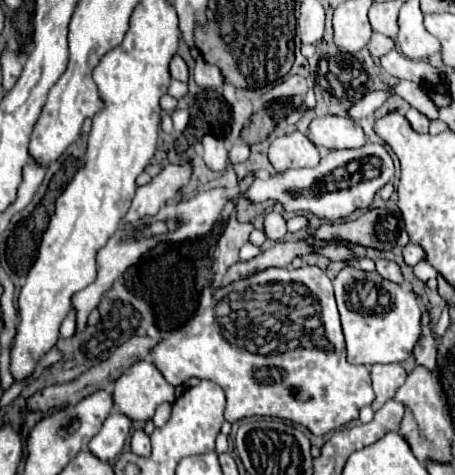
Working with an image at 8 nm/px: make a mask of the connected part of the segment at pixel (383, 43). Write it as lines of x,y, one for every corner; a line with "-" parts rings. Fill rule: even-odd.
372,34
372,38
370,38
370,42
368,42
368,52
372,54
372,56
384,56
388,50
392,50
394,48
394,40
392,38
388,38
388,36
384,36
384,34

